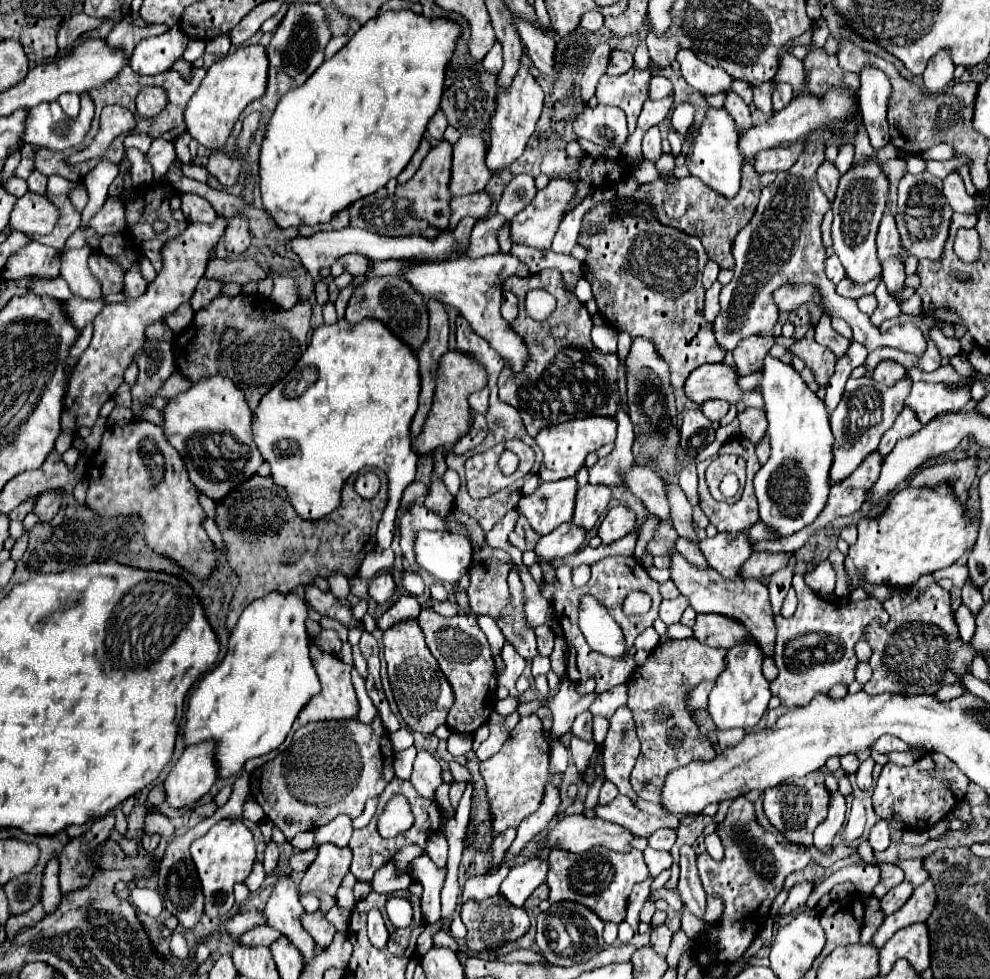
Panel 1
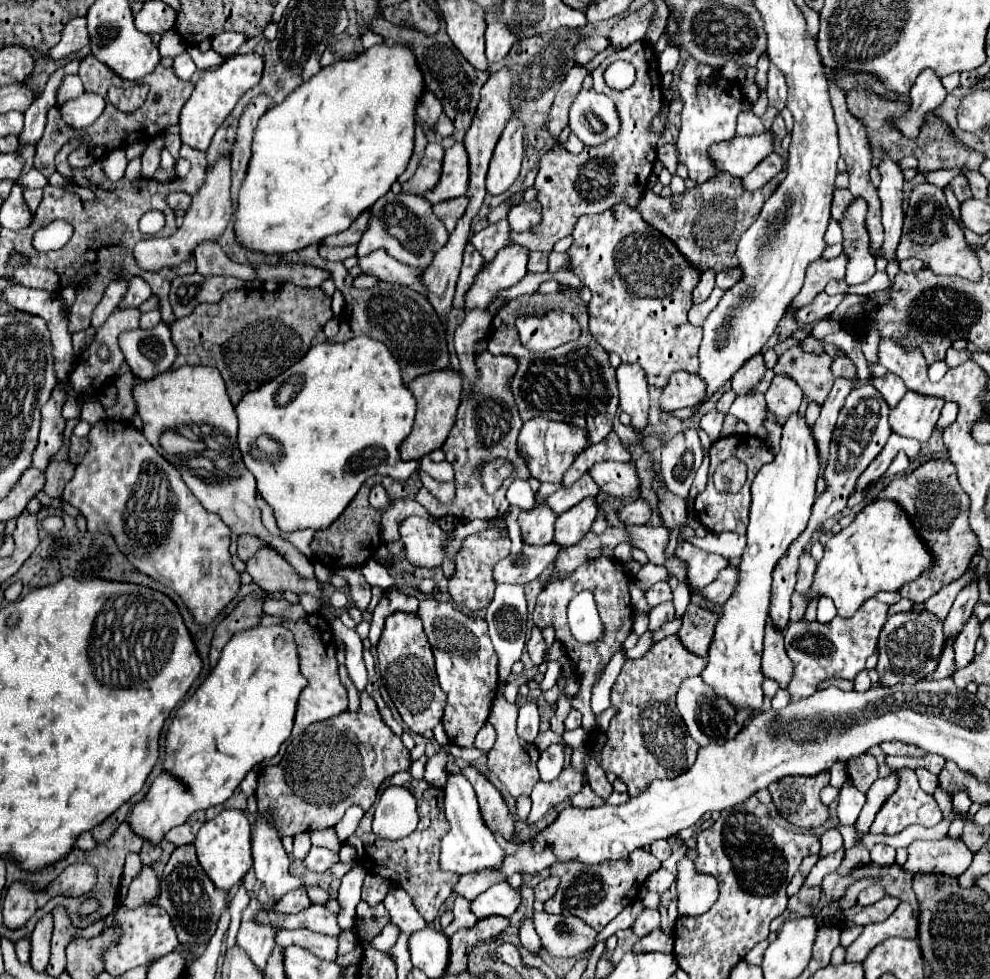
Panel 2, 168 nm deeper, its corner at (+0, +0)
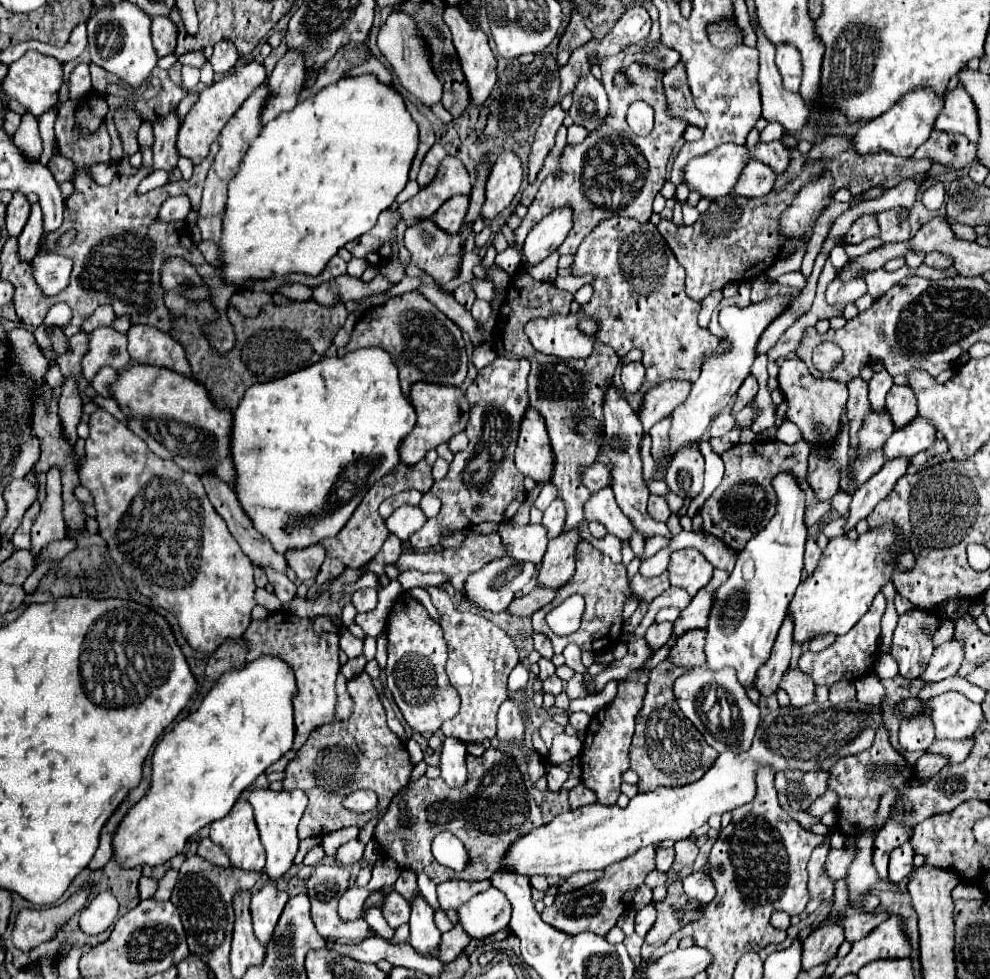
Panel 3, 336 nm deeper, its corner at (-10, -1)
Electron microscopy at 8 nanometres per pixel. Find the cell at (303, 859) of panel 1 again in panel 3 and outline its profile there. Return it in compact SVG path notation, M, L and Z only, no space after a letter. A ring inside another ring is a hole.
M357 839L349 841L337 849L335 859L343 865L355 865L363 857L363 849L365 849L365 845L361 841L357 841Z

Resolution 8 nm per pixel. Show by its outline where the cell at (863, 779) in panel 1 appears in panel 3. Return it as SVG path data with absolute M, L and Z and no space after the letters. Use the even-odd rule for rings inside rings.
M933 741L929 753L939 753L947 757L949 763L961 763L973 747L973 741Z

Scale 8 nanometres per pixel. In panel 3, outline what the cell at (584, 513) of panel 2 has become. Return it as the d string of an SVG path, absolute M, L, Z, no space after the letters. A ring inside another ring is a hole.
M579 527L551 539L537 581L547 587L559 587L563 581L567 583L575 573L575 549L581 541L583 537L579 533Z

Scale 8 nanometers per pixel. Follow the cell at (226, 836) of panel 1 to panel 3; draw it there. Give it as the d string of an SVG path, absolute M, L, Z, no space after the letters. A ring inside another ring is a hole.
M239 799L227 817L211 823L209 837L229 855L231 869L261 871L265 867L265 851L249 801Z

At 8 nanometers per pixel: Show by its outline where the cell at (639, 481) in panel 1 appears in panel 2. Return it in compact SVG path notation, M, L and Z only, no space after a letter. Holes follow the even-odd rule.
M597 462L589 468L589 474L603 492L617 498L629 498L639 490L639 476L633 462Z

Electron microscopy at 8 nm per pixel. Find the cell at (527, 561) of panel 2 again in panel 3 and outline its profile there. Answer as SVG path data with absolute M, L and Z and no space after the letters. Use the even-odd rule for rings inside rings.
M513 557L497 559L465 581L467 599L493 613L503 611L509 607L515 593L535 577L537 569L539 565L515 561Z

